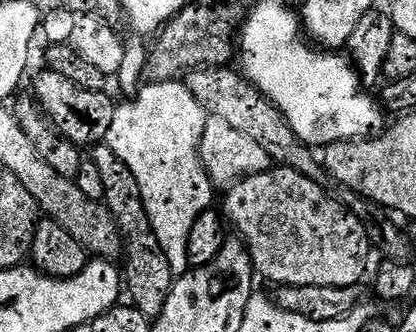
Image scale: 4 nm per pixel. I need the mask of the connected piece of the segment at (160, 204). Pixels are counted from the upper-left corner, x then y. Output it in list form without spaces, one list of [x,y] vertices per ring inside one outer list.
[[[182,80],[153,81],[144,86],[132,101],[120,104],[116,108],[105,144],[116,153],[121,163],[125,163],[125,167],[129,167],[129,171],[133,171],[133,179],[137,183],[147,218],[153,227],[153,235],[157,235],[157,243],[169,263],[172,274],[182,275],[189,269],[187,263],[189,231],[193,229],[195,220],[206,209],[212,208],[211,200],[214,199],[216,192],[200,161],[200,141],[208,115],[201,107],[201,103],[193,99],[193,95]]]

